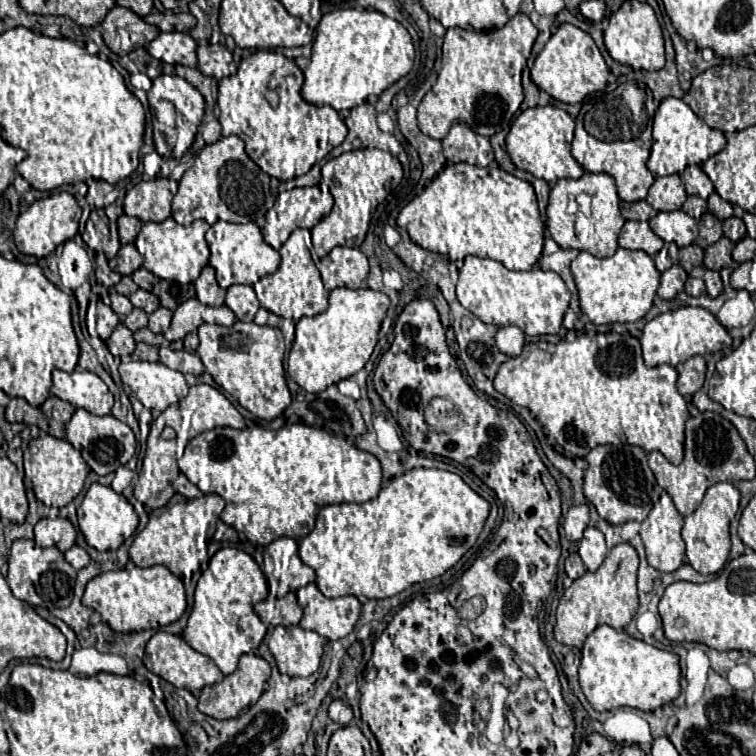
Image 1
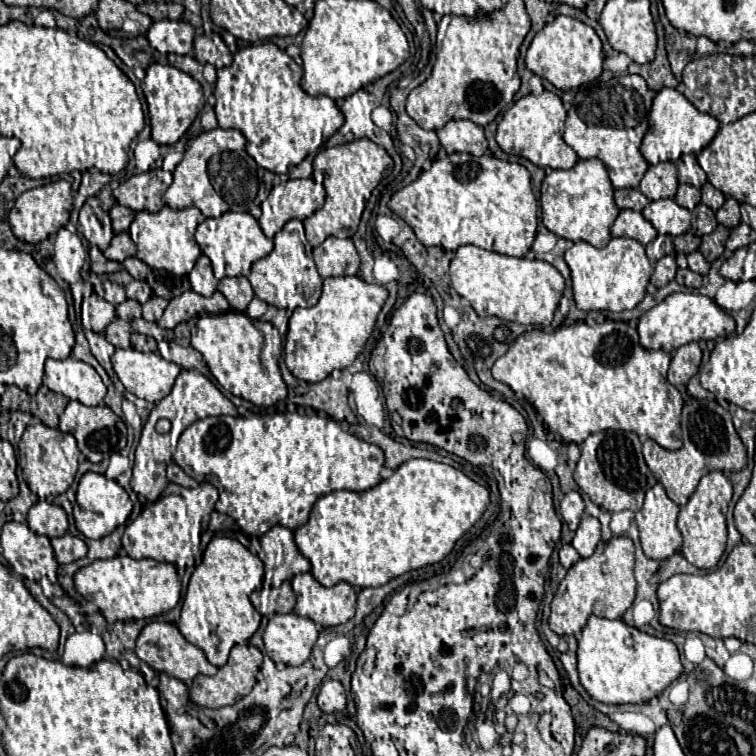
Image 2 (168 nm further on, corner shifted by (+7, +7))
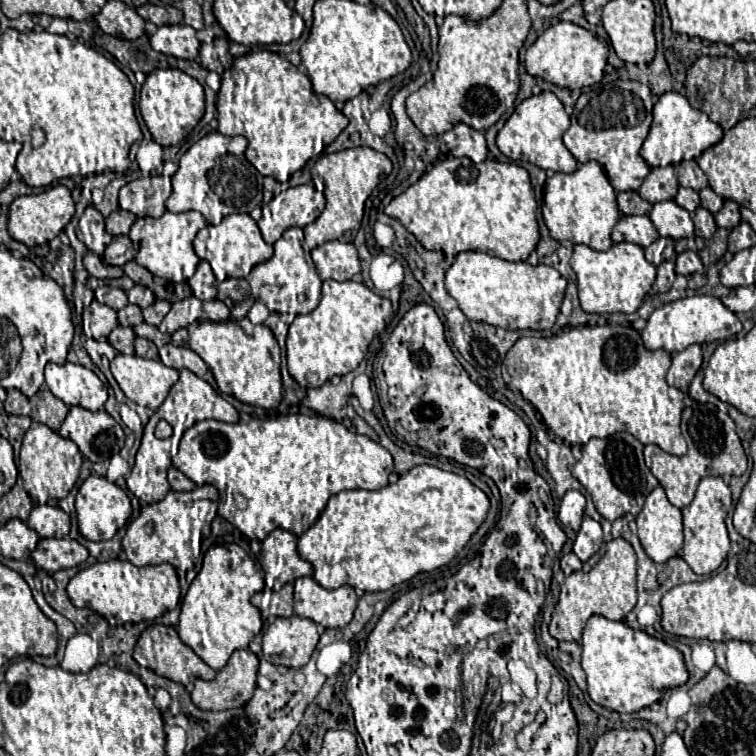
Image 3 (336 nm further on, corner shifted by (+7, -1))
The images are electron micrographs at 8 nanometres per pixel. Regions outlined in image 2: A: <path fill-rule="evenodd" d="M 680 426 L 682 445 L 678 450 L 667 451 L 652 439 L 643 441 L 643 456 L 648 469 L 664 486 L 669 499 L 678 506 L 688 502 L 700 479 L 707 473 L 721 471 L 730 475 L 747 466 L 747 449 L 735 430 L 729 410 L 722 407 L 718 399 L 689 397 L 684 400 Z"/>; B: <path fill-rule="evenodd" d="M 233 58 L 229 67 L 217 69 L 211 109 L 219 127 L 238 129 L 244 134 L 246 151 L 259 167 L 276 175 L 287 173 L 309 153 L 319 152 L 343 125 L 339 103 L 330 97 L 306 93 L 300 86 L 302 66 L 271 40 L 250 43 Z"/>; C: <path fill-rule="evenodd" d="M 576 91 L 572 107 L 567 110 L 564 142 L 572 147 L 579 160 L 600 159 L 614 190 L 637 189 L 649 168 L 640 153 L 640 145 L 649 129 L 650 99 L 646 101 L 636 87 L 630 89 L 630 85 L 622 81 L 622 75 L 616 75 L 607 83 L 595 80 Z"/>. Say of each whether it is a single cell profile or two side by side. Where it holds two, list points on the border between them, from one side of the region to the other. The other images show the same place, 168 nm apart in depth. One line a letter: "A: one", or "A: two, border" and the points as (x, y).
A: one
B: one
C: one

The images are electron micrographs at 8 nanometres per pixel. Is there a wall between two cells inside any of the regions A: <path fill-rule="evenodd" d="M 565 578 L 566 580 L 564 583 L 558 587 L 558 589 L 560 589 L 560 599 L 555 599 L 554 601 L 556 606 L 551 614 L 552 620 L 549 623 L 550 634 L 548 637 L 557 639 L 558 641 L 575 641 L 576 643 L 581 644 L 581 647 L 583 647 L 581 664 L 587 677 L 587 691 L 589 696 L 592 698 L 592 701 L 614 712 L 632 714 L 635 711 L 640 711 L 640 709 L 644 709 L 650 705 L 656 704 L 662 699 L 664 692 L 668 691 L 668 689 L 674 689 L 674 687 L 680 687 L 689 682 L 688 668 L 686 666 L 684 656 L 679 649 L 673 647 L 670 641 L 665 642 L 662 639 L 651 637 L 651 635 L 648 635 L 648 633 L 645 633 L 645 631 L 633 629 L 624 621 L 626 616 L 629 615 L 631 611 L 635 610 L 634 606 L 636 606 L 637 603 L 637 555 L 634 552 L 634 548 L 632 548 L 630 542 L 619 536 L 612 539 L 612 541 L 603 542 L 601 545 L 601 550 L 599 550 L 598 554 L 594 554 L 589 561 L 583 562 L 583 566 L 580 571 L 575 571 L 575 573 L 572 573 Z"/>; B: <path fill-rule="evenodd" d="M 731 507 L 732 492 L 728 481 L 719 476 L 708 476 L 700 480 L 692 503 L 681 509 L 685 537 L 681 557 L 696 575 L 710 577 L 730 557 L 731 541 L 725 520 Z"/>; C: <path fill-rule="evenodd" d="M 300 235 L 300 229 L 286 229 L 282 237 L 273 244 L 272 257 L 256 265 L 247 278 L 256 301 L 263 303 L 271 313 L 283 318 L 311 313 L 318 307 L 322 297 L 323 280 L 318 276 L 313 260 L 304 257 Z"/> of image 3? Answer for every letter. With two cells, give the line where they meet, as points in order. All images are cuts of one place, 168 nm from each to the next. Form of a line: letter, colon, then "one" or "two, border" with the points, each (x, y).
A: two, border (623, 621), (607, 618), (602, 614), (594, 614), (583, 626), (580, 638), (581, 643)
B: one
C: one

